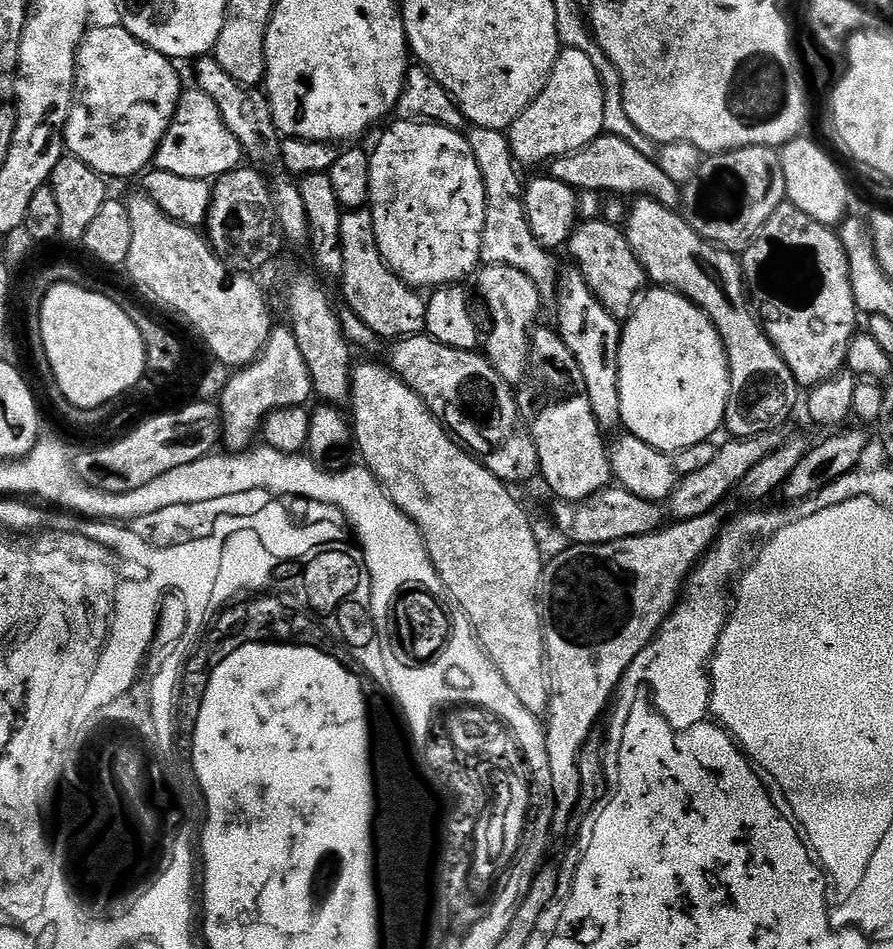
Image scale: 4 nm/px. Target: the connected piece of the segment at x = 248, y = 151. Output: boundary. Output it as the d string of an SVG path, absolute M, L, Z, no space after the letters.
M209 54L199 57L194 64L196 67L196 86L204 93L214 98L227 129L238 140L245 157L256 166L268 164L280 156L280 133L273 121L272 108L269 106L267 93L259 87L245 88L244 85L234 82L230 74L218 65L215 55Z

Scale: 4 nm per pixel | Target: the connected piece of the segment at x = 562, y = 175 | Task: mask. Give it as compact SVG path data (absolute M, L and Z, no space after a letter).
M600 135L584 148L552 160L550 167L552 167L550 168L550 175L558 178L558 182L566 182L566 186L577 189L581 193L608 192L604 194L615 194L620 198L647 198L657 200L667 208L676 208L680 202L681 185L675 184L670 178L666 178L666 174L663 173L659 163L653 157L638 154L638 150L634 150L634 146L630 146L630 142L626 142L617 136Z

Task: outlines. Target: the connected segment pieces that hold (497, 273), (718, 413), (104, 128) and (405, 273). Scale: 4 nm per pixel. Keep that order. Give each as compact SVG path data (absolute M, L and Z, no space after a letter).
M484 264L479 269L479 276L480 296L488 307L489 318L492 319L492 329L486 332L486 339L482 344L483 351L494 370L498 370L504 380L519 382L528 371L530 329L537 323L536 315L540 312L540 291L536 289L534 282L530 282L530 278L526 278L526 274L522 274L522 270L516 270L514 266Z
M656 286L651 290L645 291L639 297L636 307L632 309L627 317L620 334L620 381L618 382L620 422L631 435L638 437L642 442L646 442L651 448L658 449L659 452L681 452L684 448L711 441L713 439L712 435L718 430L721 431L724 415L726 414L726 402L730 394L728 355L718 330L712 325L710 317L698 305L687 300L681 292L673 292L671 288Z
M89 27L76 51L76 86L72 89L72 105L66 118L65 149L105 178L139 177L155 161L158 146L176 113L182 91L176 68L167 56L138 42L125 28Z
M393 119L393 124L380 136L376 149L371 149L368 161L370 162L370 190L368 191L368 204L372 214L374 238L382 258L388 267L404 281L405 284L417 289L435 290L445 286L456 286L468 275L477 271L481 263L480 251L482 250L482 230L486 222L486 186L479 173L478 162L474 162L474 150L470 150L470 142L463 131L447 128L441 124L430 124L419 120Z

